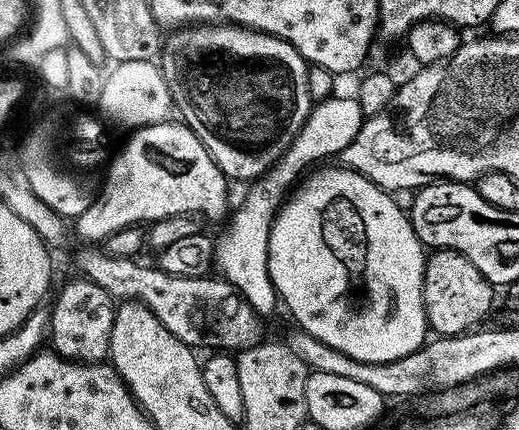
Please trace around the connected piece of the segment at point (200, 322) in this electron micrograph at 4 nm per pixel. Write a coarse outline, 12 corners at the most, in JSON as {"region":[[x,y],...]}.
{"region":[[104,247],[82,278],[142,301],[184,345],[240,351],[262,318],[217,275],[176,277]]}

